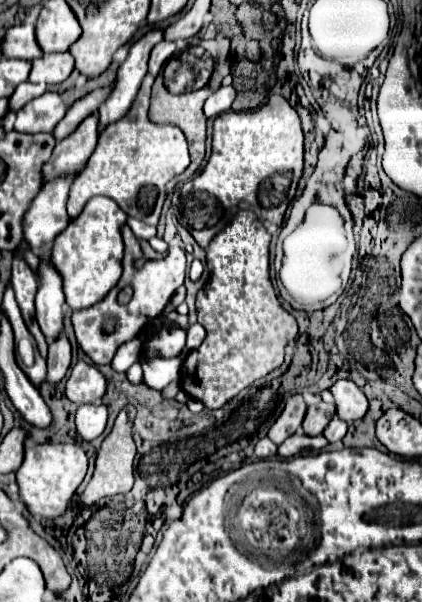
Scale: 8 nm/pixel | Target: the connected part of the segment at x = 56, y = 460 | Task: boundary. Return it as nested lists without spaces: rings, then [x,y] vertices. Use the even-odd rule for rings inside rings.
[[[25,444],[25,460],[17,470],[23,504],[33,516],[55,520],[65,514],[77,486],[87,474],[87,454],[77,444]]]

